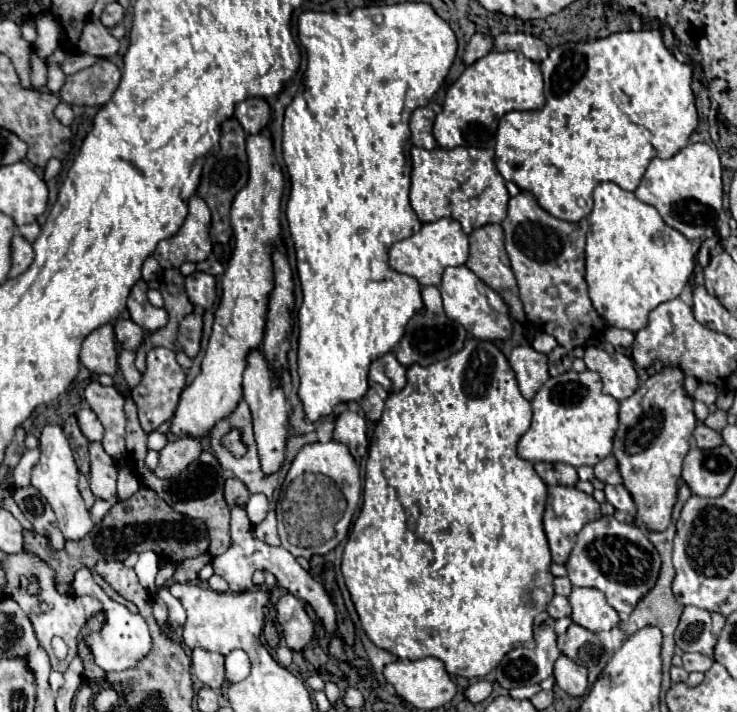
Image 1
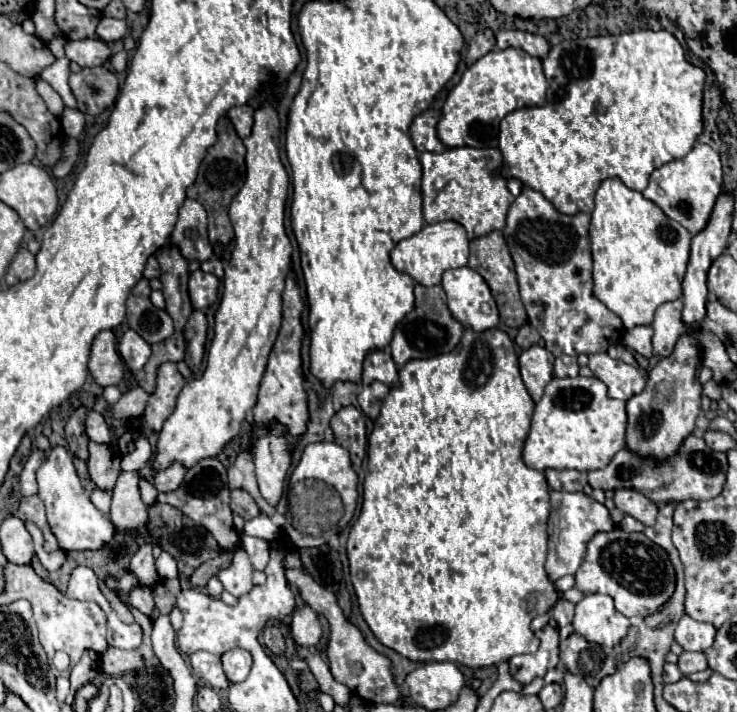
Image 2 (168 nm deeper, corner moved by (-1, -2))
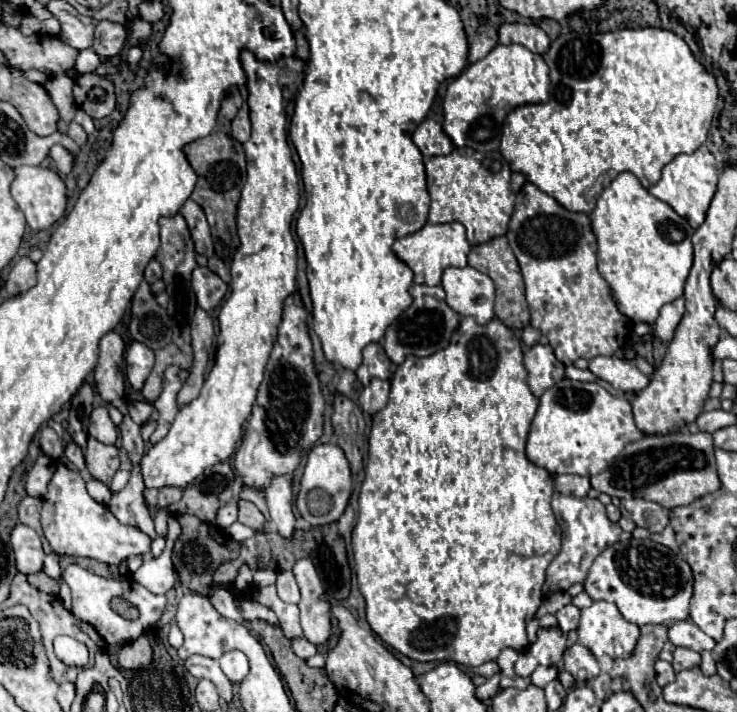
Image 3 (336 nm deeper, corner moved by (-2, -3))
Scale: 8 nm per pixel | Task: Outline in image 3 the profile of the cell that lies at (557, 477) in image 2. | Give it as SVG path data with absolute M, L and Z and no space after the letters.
M566 473L566 475L554 475L554 487L556 487L556 491L560 491L564 495L584 497L590 489L590 481L588 481L588 477Z

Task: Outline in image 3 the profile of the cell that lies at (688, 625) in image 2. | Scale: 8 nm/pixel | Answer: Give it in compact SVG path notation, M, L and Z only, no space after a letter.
M690 619L686 621L676 621L668 629L668 637L676 647L686 647L692 651L710 651L714 649L716 641L708 637L700 627L696 627Z

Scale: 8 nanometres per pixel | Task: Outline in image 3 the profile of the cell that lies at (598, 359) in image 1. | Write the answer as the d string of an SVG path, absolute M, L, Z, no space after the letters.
M594 357L590 361L590 367L588 367L598 379L610 383L616 391L622 391L622 393L638 393L642 391L650 377L640 373L634 365L630 365L628 361L620 359L620 357Z

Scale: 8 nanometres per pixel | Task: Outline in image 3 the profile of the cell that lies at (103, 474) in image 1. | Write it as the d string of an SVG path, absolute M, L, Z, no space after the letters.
M88 437L88 447L86 447L86 467L90 475L102 483L110 483L114 473L120 467L120 457L118 457L118 447L114 445L104 445L96 441L94 437Z

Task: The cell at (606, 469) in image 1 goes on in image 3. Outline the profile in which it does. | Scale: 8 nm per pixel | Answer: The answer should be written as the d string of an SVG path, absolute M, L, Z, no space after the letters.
M704 431L644 435L642 439L628 443L608 469L590 477L590 483L596 491L618 499L642 497L660 503L666 509L688 505L720 489L712 435Z

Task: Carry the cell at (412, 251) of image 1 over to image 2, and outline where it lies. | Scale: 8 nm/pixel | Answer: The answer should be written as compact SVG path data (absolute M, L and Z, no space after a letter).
M457 222L425 224L419 234L397 242L397 246L391 252L393 266L399 272L407 272L415 282L423 286L441 284L441 274L449 268L467 266L467 258L469 258L469 240L467 240L465 228Z

